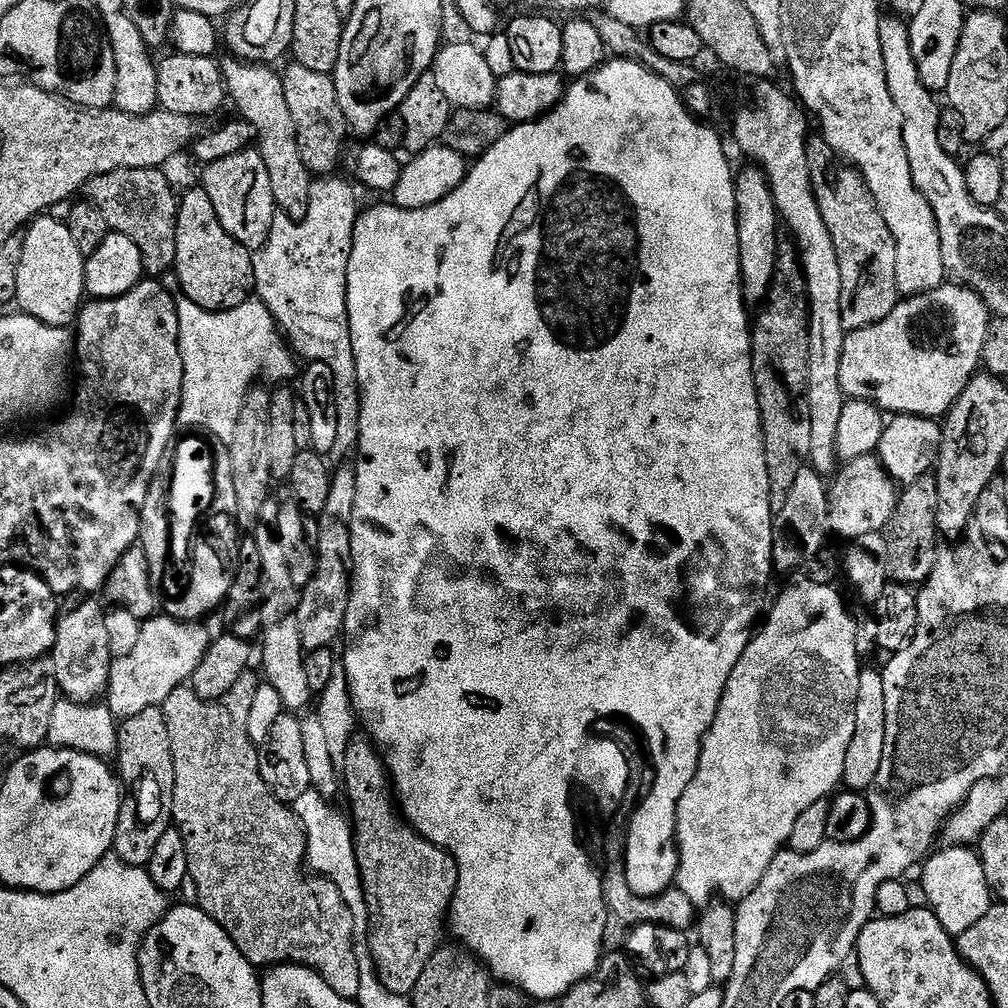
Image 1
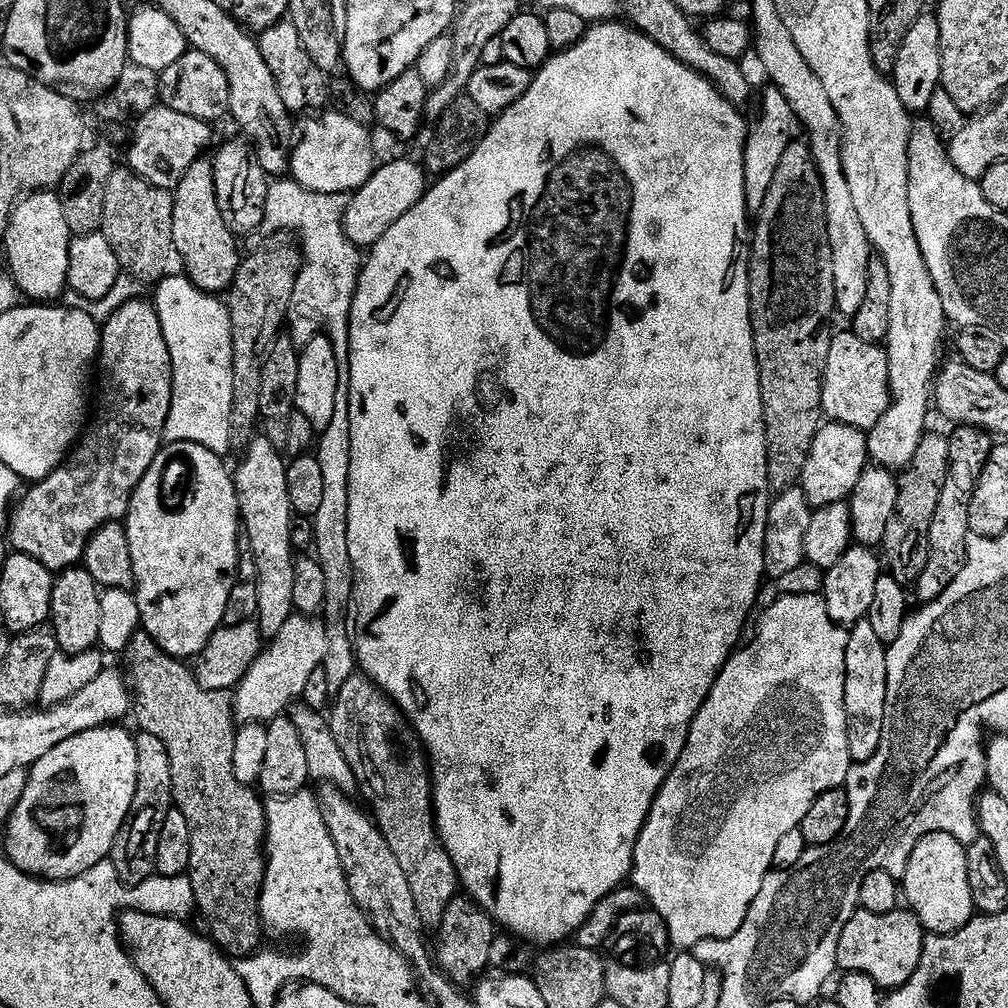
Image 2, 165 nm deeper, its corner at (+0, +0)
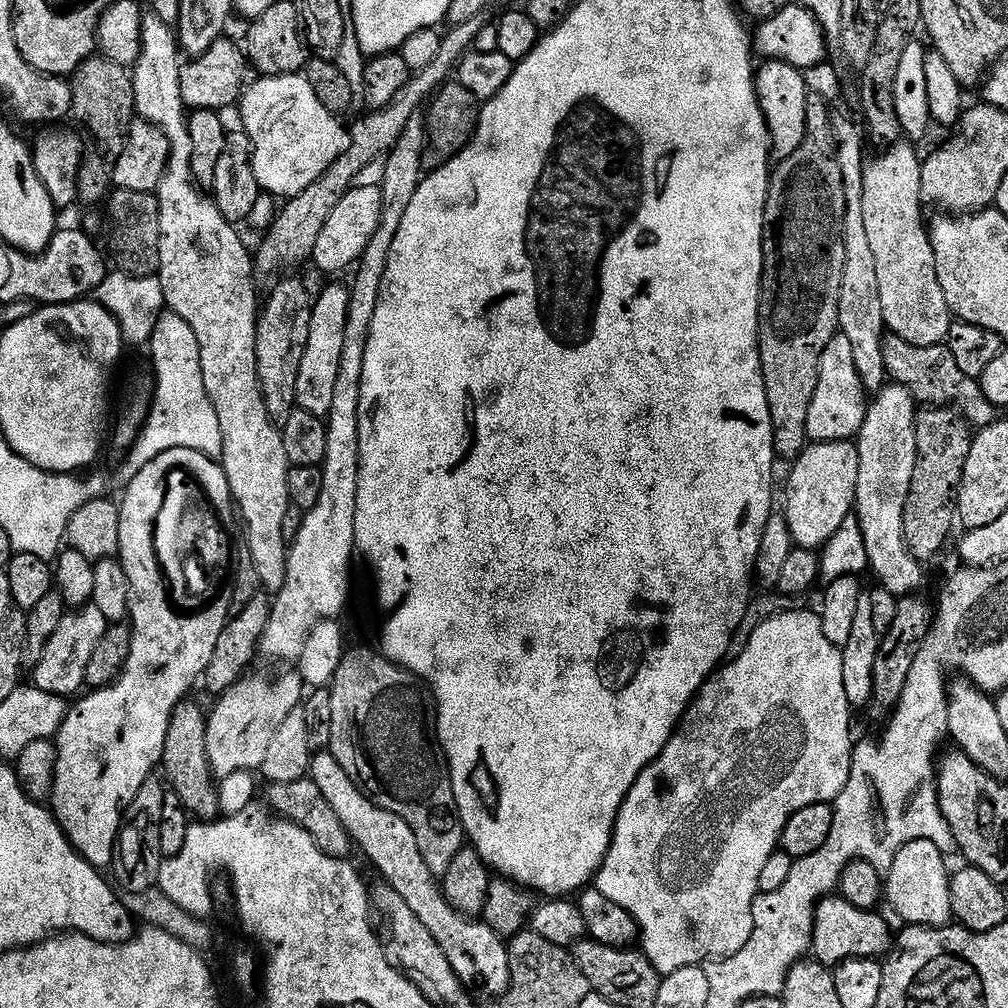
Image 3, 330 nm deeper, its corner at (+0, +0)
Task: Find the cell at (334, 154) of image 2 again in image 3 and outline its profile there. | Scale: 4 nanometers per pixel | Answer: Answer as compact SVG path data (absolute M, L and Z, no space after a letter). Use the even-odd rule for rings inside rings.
M304 74L266 76L257 81L257 84L247 85L238 101L240 116L245 124L243 127L252 143L254 178L258 178L265 193L273 192L276 196L291 198L302 194L306 186L318 182L318 178L322 178L322 174L330 170L330 166L346 150L349 129L340 125L342 120L339 115L332 113L318 100Z

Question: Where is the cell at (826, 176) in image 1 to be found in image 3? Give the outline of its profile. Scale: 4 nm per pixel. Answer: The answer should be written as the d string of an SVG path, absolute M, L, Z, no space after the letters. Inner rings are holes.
M888 332L882 338L880 346L884 375L891 383L900 384L915 398L917 405L933 408L954 406L955 411L964 417L973 429L986 428L998 418L998 409L982 394L979 383L973 377L962 374L958 370L958 362L954 362L954 354L944 346L939 350L921 350L906 342L906 338L898 338L898 334Z

